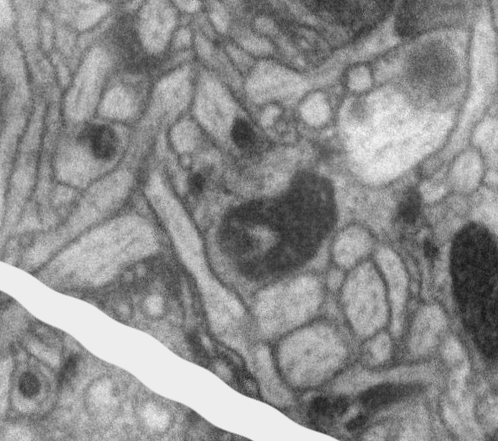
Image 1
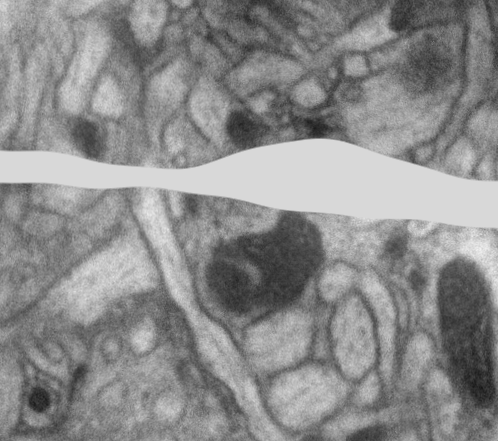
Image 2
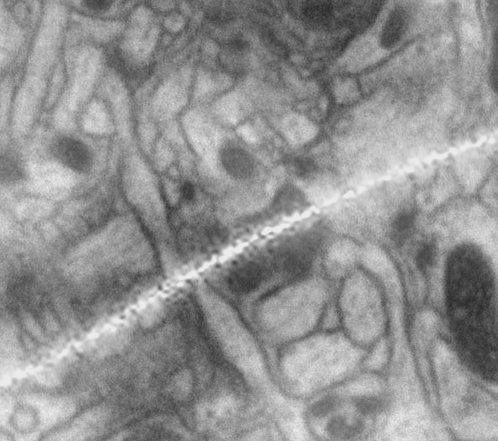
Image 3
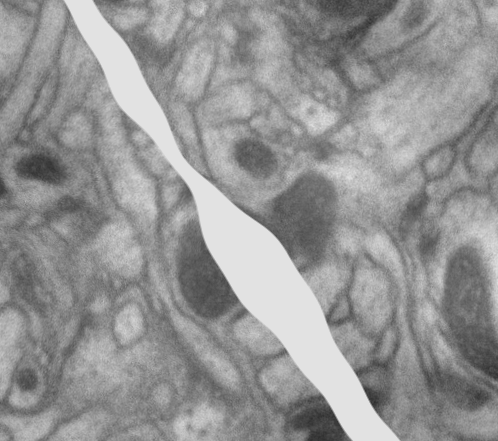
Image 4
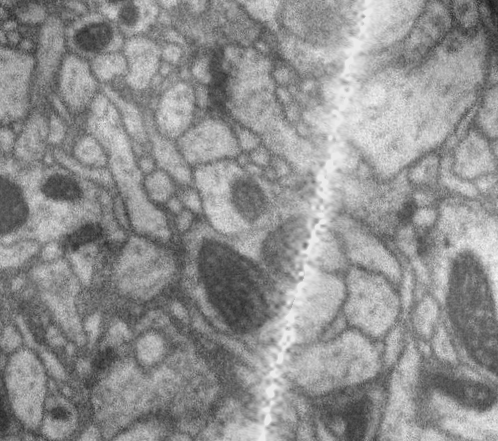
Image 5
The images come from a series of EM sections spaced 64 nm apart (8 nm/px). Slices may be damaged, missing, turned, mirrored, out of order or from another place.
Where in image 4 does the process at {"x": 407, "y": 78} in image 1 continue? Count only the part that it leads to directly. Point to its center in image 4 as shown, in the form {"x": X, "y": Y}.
{"x": 438, "y": 47}

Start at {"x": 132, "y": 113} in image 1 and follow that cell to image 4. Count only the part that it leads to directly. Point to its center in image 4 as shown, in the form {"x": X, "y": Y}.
{"x": 77, "y": 133}

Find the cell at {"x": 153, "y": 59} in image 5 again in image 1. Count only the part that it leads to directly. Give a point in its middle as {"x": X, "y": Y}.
{"x": 156, "y": 21}

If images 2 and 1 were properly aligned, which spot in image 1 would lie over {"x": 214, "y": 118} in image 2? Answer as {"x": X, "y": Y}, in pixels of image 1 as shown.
{"x": 220, "y": 123}

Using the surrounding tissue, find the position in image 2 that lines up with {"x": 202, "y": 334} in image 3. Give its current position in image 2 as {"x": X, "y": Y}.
{"x": 195, "y": 353}

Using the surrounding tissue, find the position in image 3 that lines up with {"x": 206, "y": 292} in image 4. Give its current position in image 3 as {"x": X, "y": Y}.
{"x": 239, "y": 264}

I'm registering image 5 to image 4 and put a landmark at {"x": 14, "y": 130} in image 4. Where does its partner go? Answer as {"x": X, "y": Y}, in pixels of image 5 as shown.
{"x": 36, "y": 155}

